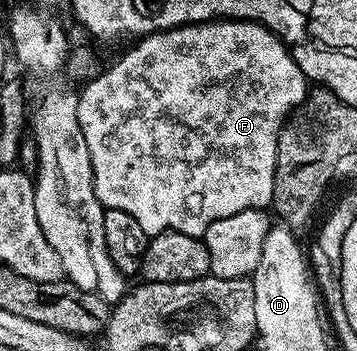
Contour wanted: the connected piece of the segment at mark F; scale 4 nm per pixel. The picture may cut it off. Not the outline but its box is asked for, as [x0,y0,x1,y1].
[78,19,308,237]

